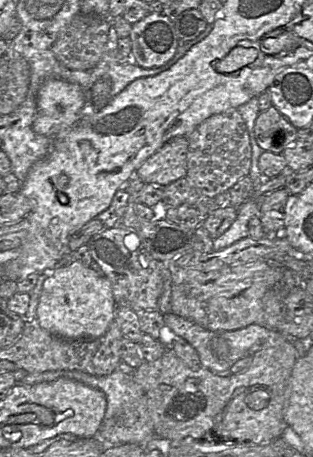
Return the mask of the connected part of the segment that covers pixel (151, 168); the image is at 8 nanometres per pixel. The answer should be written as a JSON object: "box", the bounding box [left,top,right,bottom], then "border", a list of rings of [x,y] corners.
{"box":[136,137,187,187],"border":[[[175,137],[146,159],[136,174],[146,184],[166,187],[187,174],[187,137]]]}

